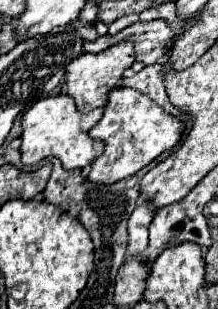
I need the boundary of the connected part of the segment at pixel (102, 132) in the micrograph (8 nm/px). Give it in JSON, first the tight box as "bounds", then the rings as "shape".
{"bounds":[89,88,185,184],"shape":[[[115,88],[109,94],[103,118],[95,124],[95,128],[89,130],[91,138],[99,138],[105,142],[105,152],[91,166],[89,180],[97,184],[113,184],[117,180],[137,174],[141,168],[151,164],[159,154],[171,150],[181,140],[183,130],[185,124],[179,118],[165,112],[143,92],[135,88]]]}

